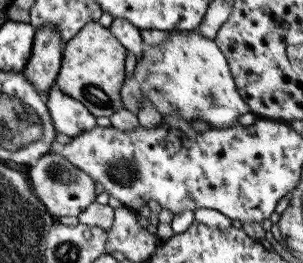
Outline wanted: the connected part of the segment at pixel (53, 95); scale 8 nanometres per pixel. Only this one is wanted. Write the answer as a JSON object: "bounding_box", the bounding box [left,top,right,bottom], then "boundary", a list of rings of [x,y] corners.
{"bounding_box":[45,85,97,138],"boundary":[[[57,85],[49,89],[45,101],[56,132],[73,138],[97,126],[96,116],[84,104],[67,96]]]}

